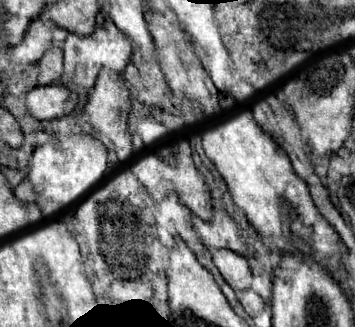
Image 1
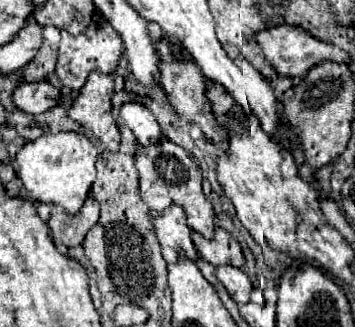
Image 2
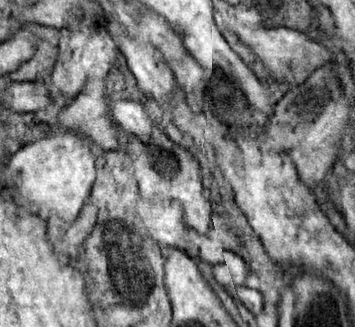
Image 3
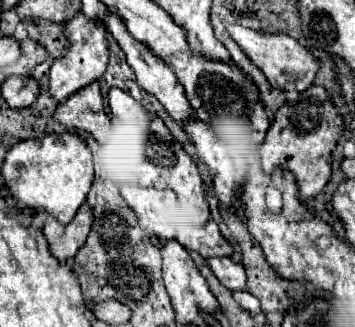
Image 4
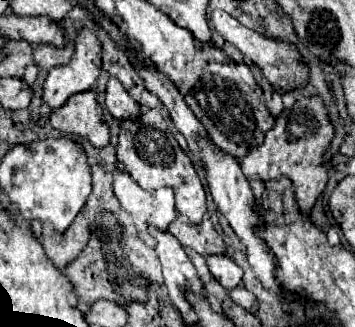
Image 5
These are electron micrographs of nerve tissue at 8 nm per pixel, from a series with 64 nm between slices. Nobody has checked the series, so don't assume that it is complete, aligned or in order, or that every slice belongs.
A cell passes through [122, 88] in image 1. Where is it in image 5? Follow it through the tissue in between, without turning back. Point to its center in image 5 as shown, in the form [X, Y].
[82, 116]

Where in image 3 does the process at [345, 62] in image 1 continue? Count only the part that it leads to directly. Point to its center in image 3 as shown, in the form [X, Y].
[308, 123]

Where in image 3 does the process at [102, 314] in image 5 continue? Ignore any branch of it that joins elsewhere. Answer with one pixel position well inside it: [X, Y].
[122, 317]

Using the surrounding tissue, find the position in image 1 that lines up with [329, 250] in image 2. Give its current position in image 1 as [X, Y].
[325, 248]

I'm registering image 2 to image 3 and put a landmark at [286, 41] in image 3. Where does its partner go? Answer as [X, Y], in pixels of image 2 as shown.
[286, 39]

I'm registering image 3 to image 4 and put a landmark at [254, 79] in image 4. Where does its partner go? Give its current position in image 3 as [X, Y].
[253, 73]

